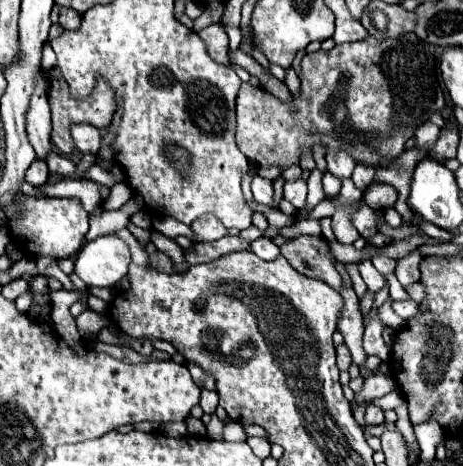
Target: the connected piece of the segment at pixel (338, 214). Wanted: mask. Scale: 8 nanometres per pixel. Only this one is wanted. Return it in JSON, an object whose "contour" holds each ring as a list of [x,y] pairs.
{"contour":[[[363,199],[355,201],[355,203],[343,203],[333,213],[333,217],[331,217],[333,219],[333,233],[339,243],[355,243],[361,237],[351,221],[351,217],[359,211],[361,205],[363,205]]]}

